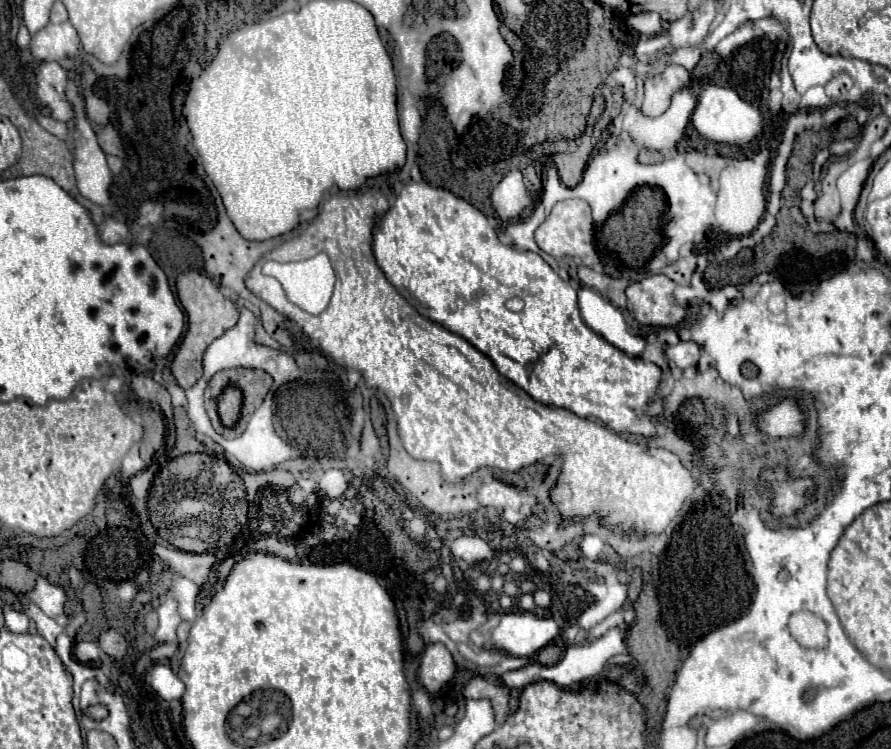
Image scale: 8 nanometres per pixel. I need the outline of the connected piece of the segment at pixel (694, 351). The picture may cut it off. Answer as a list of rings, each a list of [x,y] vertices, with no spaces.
[[[678,342],[676,346],[668,346],[666,348],[666,356],[680,368],[686,370],[690,366],[694,366],[700,358],[700,348],[694,342]]]

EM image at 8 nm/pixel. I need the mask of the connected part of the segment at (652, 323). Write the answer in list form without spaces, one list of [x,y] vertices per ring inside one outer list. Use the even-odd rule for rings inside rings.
[[[652,276],[652,278],[644,278],[640,282],[634,282],[630,284],[630,288],[626,290],[626,298],[630,302],[630,308],[634,312],[634,318],[644,324],[644,326],[650,326],[650,328],[674,328],[678,326],[684,318],[686,318],[686,312],[682,308],[676,308],[672,304],[672,290],[674,290],[674,282],[666,276]]]

